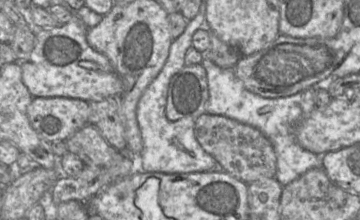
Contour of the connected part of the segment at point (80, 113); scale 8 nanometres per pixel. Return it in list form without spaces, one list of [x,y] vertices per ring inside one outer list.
[[[64,97],[33,98],[27,108],[32,129],[48,143],[66,141],[88,124],[90,104]]]

